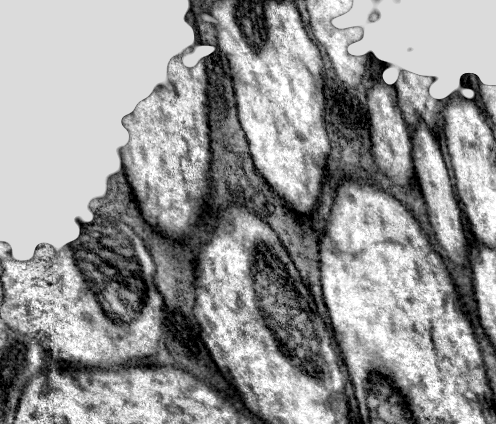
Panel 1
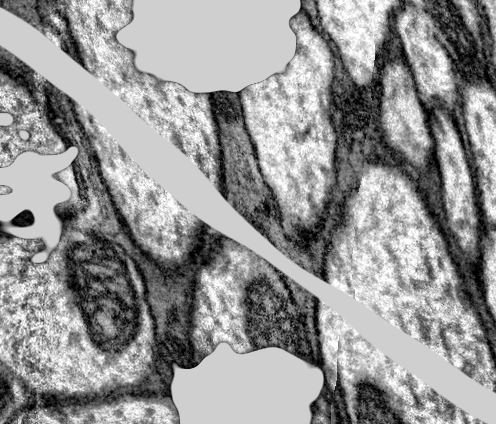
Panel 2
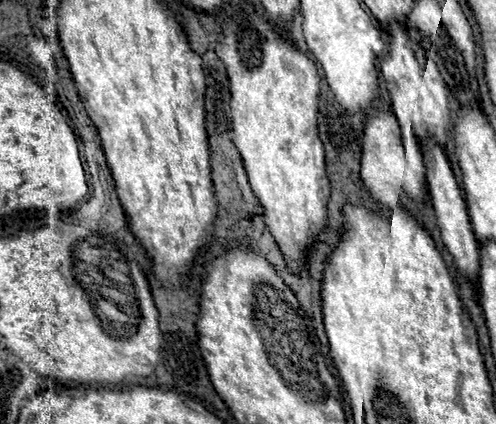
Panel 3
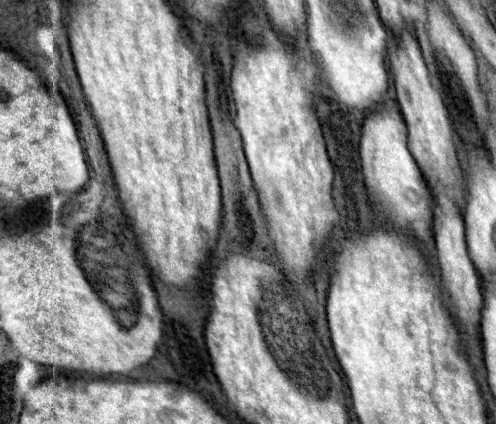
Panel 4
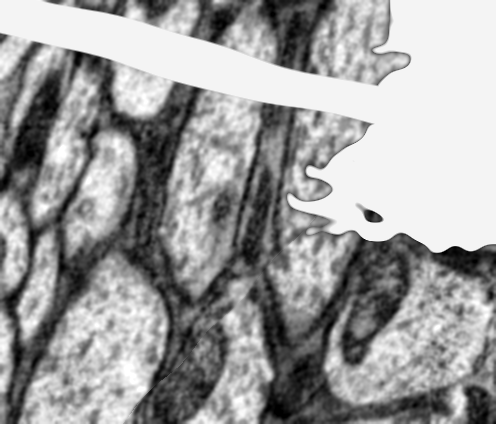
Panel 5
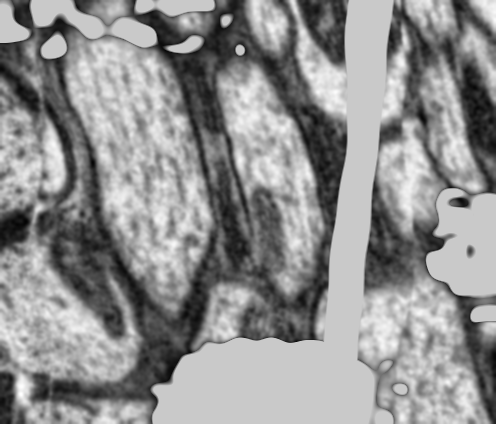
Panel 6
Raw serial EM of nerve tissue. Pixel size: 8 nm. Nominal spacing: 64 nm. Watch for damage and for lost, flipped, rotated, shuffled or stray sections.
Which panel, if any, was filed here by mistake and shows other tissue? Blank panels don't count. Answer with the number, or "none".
none

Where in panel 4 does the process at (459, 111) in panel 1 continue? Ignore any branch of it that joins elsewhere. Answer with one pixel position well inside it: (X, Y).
(489, 199)

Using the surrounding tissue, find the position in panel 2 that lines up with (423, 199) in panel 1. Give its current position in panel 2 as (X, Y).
(437, 168)

